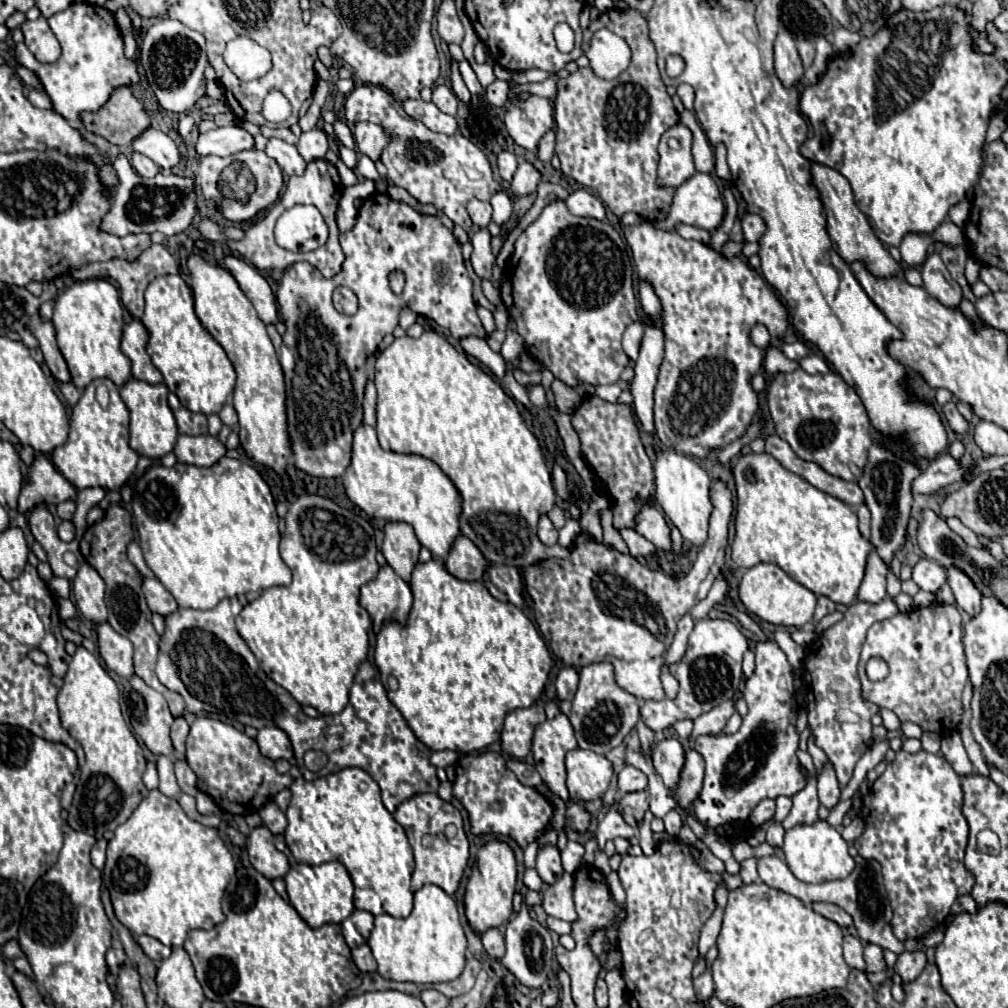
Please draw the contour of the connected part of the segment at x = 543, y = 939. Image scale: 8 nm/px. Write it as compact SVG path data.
M523 907L521 913L513 915L511 921L507 923L505 945L507 945L507 953L501 959L501 963L515 975L519 983L523 983L525 987L543 987L543 983L551 979L551 969L555 963L551 933L549 929L539 925L539 921L529 917L527 907Z

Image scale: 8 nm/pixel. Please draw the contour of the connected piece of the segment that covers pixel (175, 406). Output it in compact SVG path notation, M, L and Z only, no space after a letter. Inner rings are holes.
M169 393L169 407L171 407L173 415L175 415L179 433L183 433L183 435L207 435L207 415L187 411L179 403L175 393Z

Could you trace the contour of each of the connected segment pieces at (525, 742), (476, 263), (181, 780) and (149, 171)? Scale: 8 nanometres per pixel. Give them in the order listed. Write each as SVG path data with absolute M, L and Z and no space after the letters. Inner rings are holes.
M539 705L527 709L515 709L505 717L505 727L501 731L503 751L515 759L525 759L531 751L531 739L535 727L545 719L545 711Z
M479 229L473 237L473 255L471 255L471 265L477 273L479 279L491 279L491 269L493 269L493 253L491 253L491 235L487 229Z
M175 761L175 775L177 775L177 783L181 787L183 793L189 795L197 795L197 785L195 785L195 773L189 769L189 765L184 761Z
M133 153L133 155L131 155L131 165L133 165L133 169L135 169L141 177L155 177L155 175L161 171L149 157L145 157L145 155L141 155L141 153Z

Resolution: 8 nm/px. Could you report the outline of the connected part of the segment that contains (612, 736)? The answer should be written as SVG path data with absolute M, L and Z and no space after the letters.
M609 661L585 665L579 671L579 689L573 697L573 709L569 721L575 729L577 745L581 749L591 749L599 755L605 755L613 747L621 745L625 735L639 721L639 703L633 695L623 691L613 677L613 665Z

